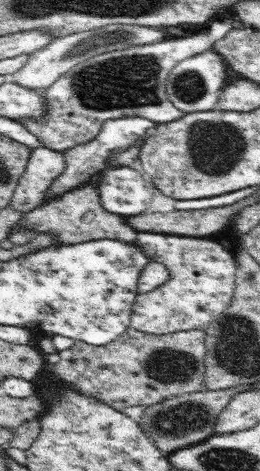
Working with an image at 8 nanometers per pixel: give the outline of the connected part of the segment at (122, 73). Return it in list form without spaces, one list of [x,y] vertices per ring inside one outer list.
[[[233,18],[214,20],[202,32],[192,36],[168,38],[158,44],[133,47],[122,51],[98,54],[79,64],[63,77],[58,78],[49,89],[44,90],[48,111],[36,122],[34,118],[20,118],[24,128],[43,143],[44,147],[66,152],[97,138],[104,122],[128,116],[148,118],[156,123],[169,123],[184,116],[169,100],[165,86],[171,71],[194,54],[211,50],[230,30]]]

